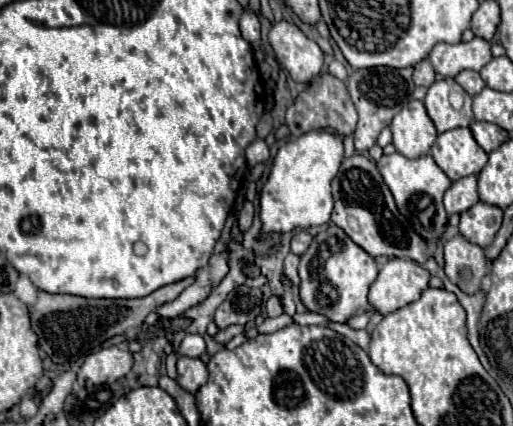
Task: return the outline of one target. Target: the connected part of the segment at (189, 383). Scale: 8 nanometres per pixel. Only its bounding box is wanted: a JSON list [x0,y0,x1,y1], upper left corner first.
[176,356,208,394]

